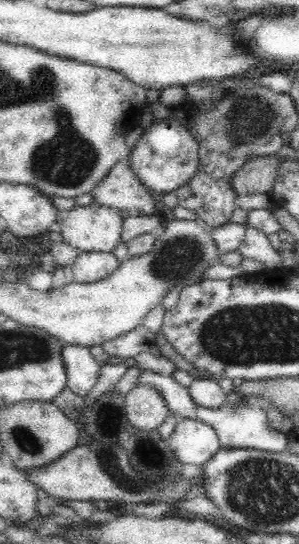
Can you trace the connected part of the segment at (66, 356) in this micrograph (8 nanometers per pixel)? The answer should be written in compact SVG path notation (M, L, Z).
M63 344L61 355L67 371L67 388L74 394L87 398L99 382L102 364L95 360L87 346Z

